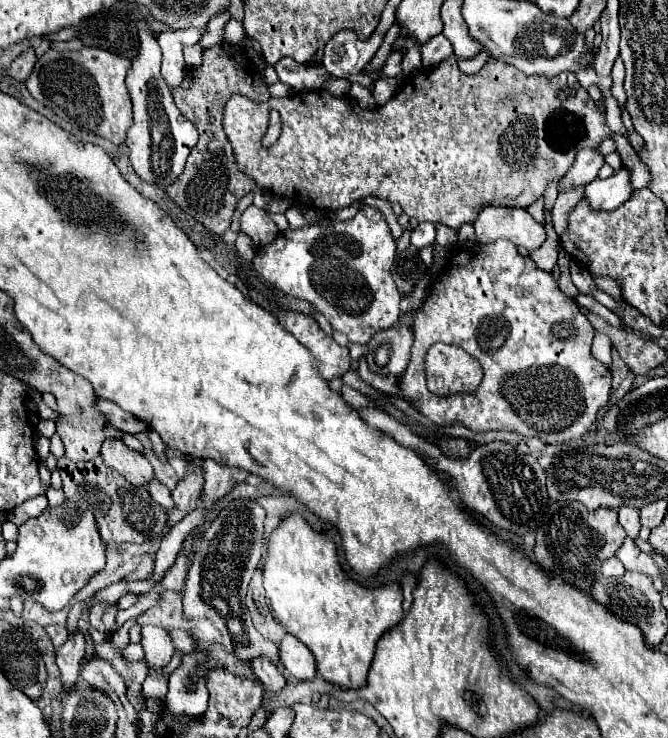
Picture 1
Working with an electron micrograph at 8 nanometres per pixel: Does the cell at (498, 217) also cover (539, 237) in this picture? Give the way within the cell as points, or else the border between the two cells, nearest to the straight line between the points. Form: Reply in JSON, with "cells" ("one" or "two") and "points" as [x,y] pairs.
{"cells":"one","points":[[534,235]]}

